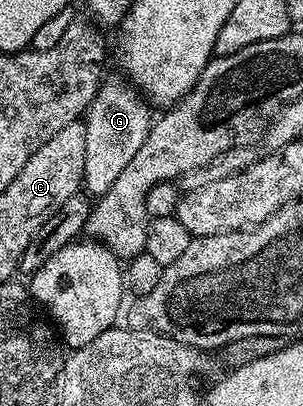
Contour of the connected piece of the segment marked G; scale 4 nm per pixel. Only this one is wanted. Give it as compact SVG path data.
M124 79L119 80L105 80L101 84L100 90L96 92L96 97L83 118L86 127L86 159L82 185L93 195L107 191L110 183L114 183L114 179L122 175L126 163L134 159L138 147L146 143L146 135L152 129L154 113L147 100L135 85Z

